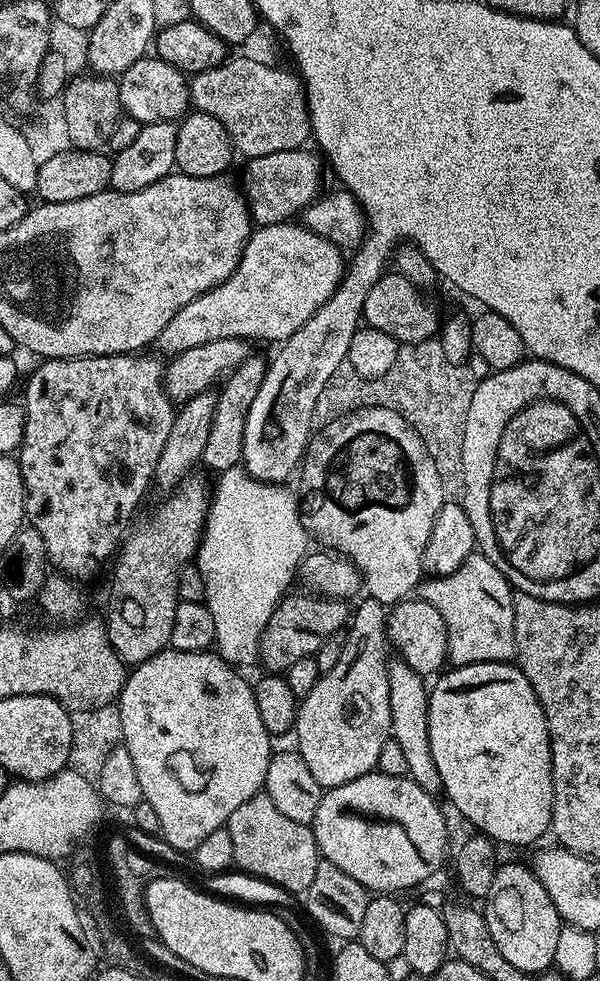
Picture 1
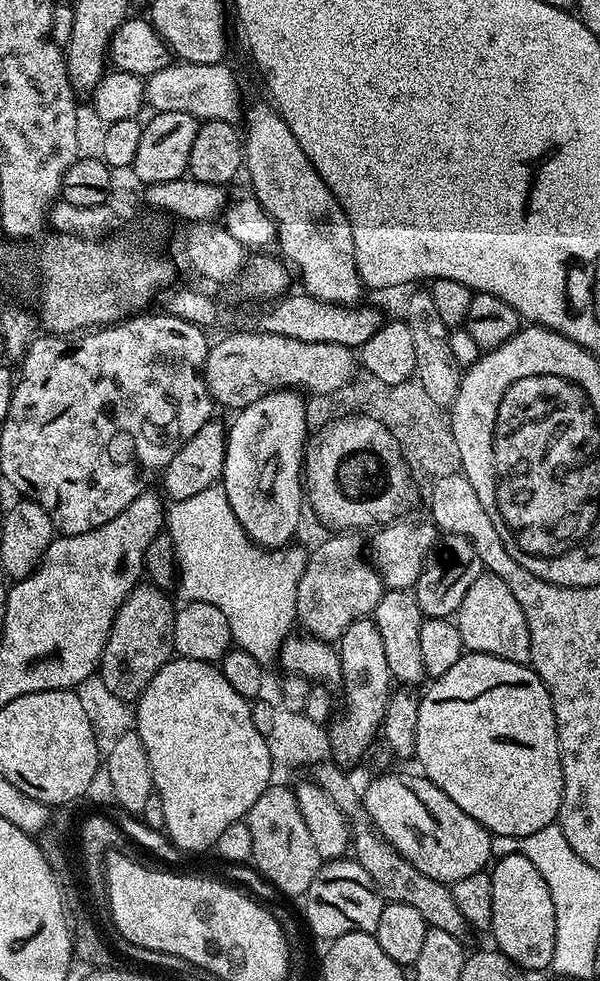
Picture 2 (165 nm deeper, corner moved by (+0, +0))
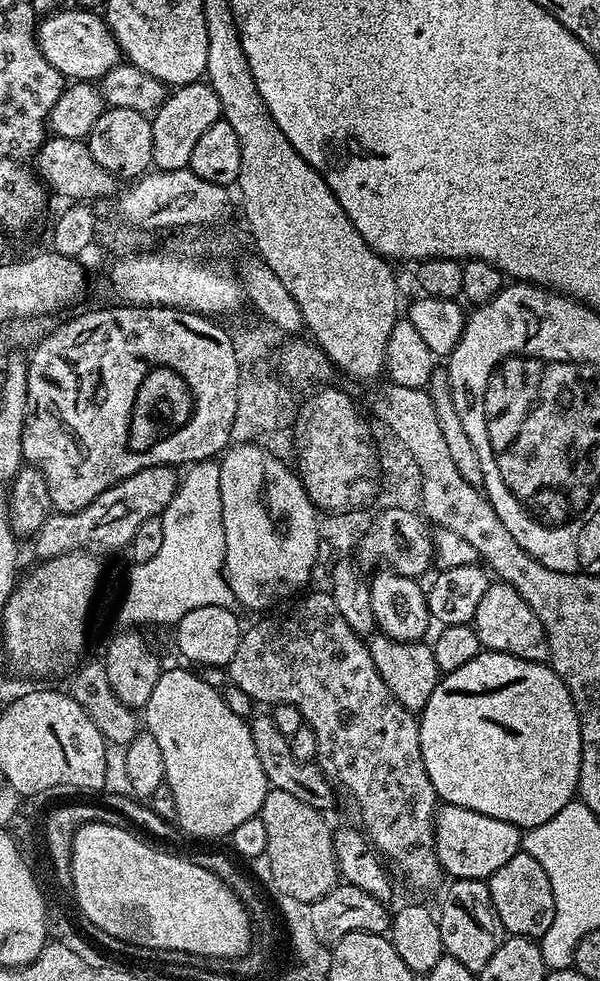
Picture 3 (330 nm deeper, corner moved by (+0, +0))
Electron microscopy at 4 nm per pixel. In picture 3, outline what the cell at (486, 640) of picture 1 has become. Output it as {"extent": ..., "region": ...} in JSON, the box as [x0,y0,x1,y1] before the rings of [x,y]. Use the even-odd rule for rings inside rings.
{"extent":[474,582,548,664],"region":[[[503,582],[489,583],[486,595],[478,606],[474,627],[480,639],[481,649],[510,654],[514,658],[533,660],[539,664],[548,659],[548,639],[542,622],[538,622],[534,610],[526,606],[526,598],[522,598],[522,594],[514,590],[514,586]]]}

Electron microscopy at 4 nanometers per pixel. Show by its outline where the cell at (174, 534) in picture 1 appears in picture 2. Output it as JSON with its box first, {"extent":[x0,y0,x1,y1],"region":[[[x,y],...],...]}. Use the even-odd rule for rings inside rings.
{"extent":[98,582,176,702],"region":[[[141,582],[129,594],[126,602],[122,602],[110,626],[98,669],[102,682],[106,682],[106,687],[110,689],[110,694],[114,694],[114,698],[129,702],[139,700],[150,678],[154,678],[160,667],[173,659],[176,608],[168,596],[171,595],[165,589],[157,588],[151,582]]]}

